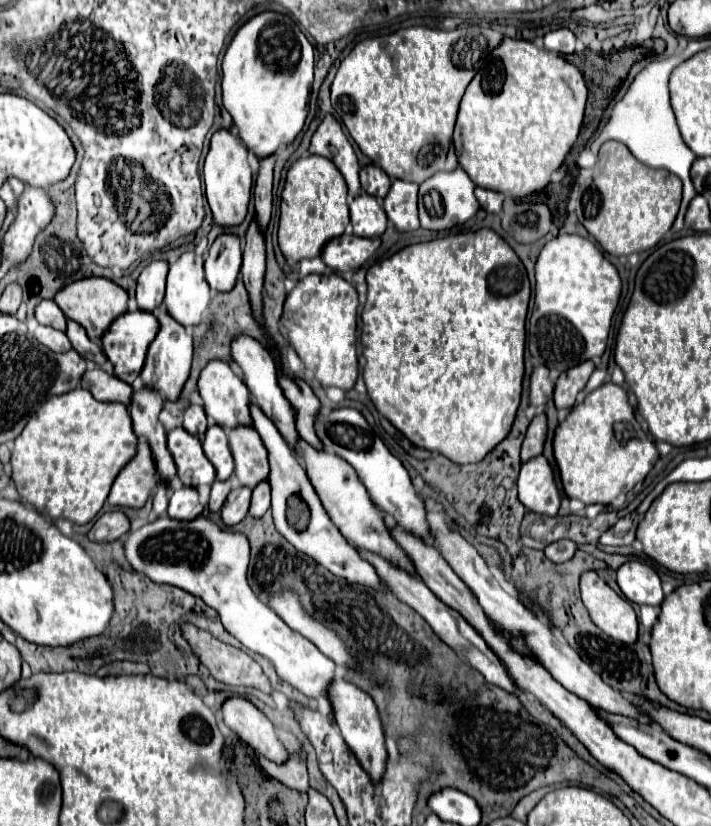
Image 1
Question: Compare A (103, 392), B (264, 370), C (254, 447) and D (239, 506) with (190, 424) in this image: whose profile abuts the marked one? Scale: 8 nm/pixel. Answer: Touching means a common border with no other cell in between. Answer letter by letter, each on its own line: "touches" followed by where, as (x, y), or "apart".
A: apart
B: apart
C: apart
D: apart

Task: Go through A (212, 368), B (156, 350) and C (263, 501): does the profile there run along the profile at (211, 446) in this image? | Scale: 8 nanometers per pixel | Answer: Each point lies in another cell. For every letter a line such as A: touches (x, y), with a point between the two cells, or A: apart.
A: touches (218, 424)
B: apart
C: apart

